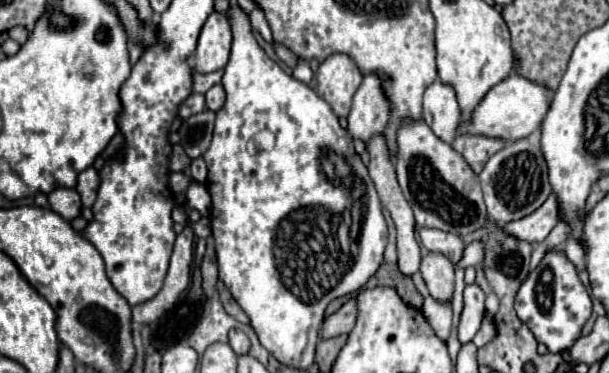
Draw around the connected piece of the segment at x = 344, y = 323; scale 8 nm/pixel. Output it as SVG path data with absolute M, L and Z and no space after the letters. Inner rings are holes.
M349 299L339 311L335 311L333 315L325 317L321 323L321 339L331 339L343 333L349 333L353 329L357 317L357 305L355 299Z

